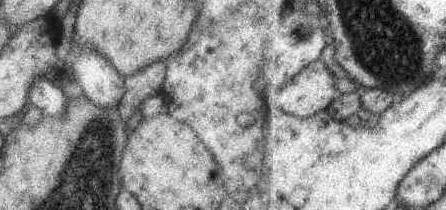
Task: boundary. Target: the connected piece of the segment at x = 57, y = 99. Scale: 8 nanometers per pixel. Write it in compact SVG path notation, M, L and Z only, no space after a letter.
M45 77L35 81L28 94L30 105L43 111L47 117L61 116L68 107L68 97L56 81Z

